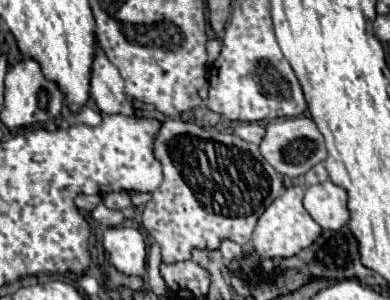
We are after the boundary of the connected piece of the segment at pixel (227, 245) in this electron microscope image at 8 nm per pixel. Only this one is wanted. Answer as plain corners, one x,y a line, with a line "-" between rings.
224,238
224,240
220,242
220,250
222,250
222,256
224,256
226,260
232,260
232,258
236,258
236,256
242,252
242,246
238,246
236,242

